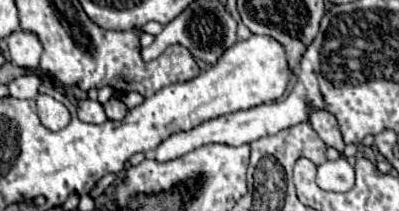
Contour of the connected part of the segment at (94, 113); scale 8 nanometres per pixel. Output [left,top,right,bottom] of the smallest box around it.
[78,101,106,125]

